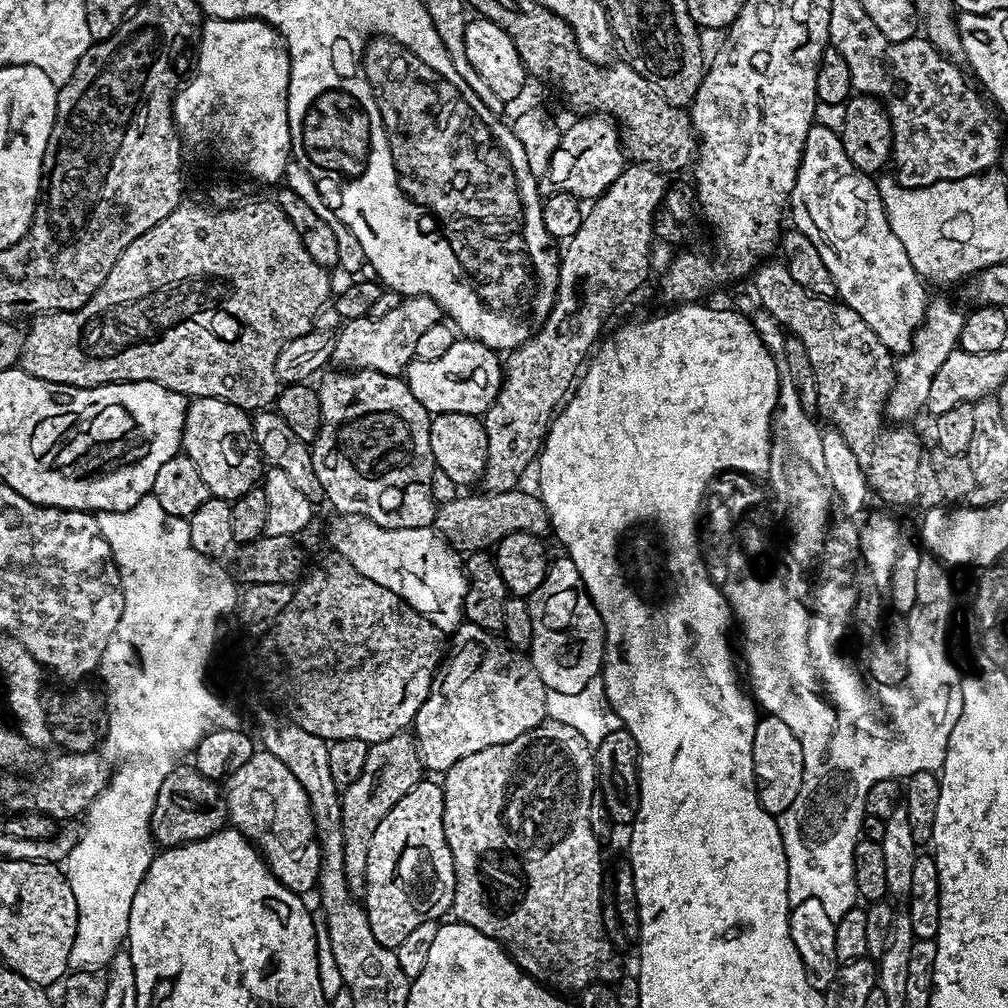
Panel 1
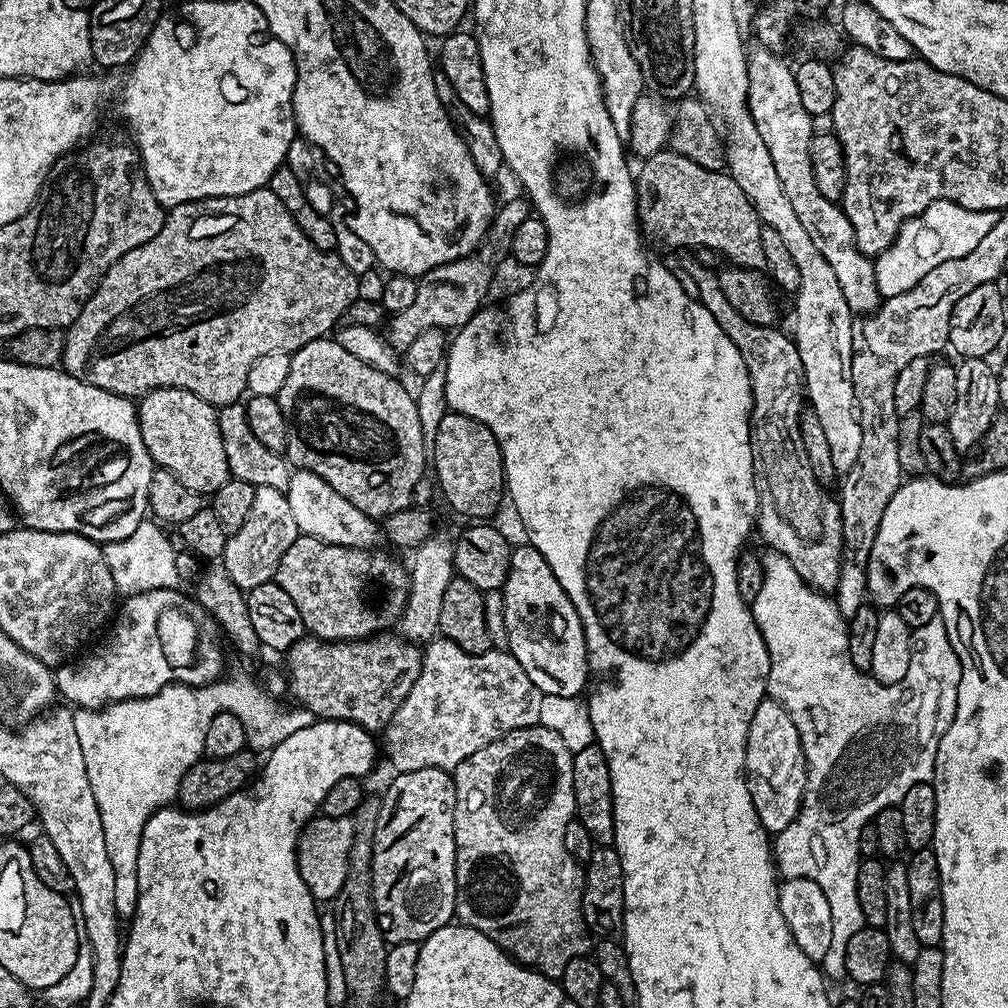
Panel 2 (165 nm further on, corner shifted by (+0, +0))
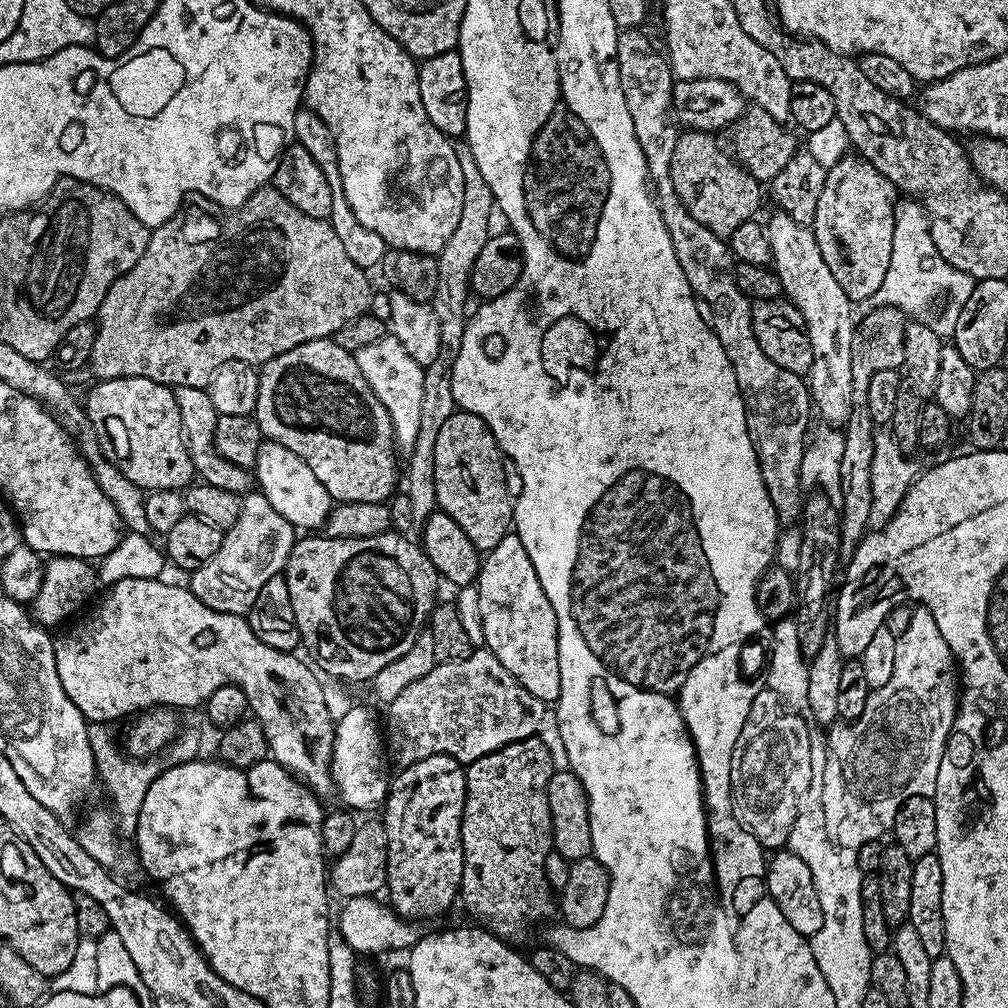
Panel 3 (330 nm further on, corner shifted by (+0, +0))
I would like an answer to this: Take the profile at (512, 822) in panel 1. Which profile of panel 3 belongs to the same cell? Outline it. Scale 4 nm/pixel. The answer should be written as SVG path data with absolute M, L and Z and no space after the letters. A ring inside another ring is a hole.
M539 735L531 736L525 740L519 740L513 744L502 746L482 758L478 758L466 768L466 794L464 795L464 813L462 814L462 850L464 851L464 869L462 870L462 882L460 883L459 903L464 903L464 908L472 916L477 916L479 923L493 936L499 936L505 942L516 942L520 935L527 930L531 924L539 920L547 921L548 915L554 912L554 889L546 882L544 863L546 854L553 851L552 847L552 819L550 818L550 806L548 805L548 783L553 774L552 759L546 750L546 746L540 740Z

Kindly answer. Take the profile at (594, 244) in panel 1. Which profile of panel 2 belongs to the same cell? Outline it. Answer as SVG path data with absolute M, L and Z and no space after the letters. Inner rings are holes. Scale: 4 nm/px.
M663 150L654 153L645 159L634 176L636 185L636 218L640 222L643 235L656 240L661 240L664 244L669 244L672 248L694 248L701 250L704 248L720 253L721 257L728 256L733 265L741 269L764 268L766 254L762 252L762 230L764 225L760 223L760 215L754 210L750 198L742 194L742 186L734 182L734 178L728 175L727 171L715 172L706 170L698 166L698 162L690 162L682 154L671 150Z

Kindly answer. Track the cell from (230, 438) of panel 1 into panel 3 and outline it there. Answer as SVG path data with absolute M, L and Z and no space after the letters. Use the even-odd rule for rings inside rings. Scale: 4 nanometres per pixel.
M137 376L101 380L93 385L86 399L86 411L100 453L126 474L134 486L154 492L167 488L187 489L197 473L185 443L173 389Z

